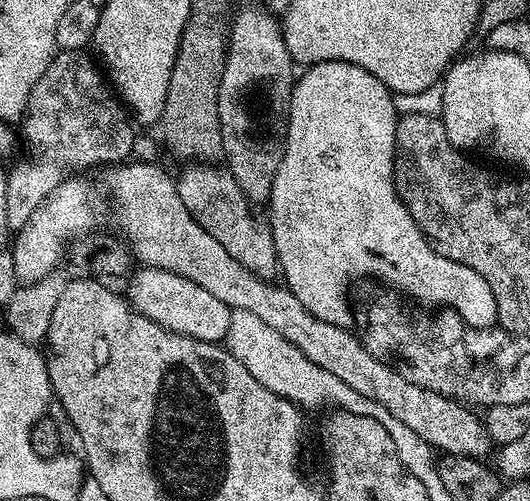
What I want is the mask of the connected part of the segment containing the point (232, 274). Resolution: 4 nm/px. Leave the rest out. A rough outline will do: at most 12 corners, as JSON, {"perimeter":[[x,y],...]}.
{"perimeter":[[140,159],[110,170],[140,266],[269,323],[443,455],[486,458],[480,414],[409,383],[350,328],[241,267]]}

